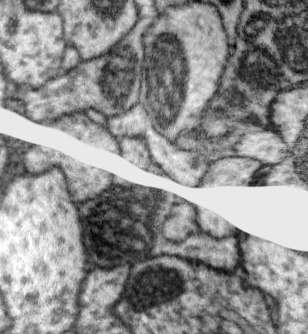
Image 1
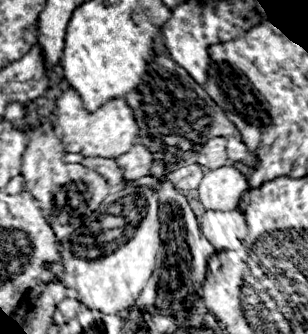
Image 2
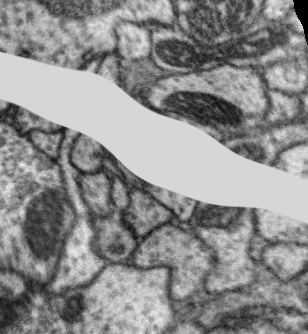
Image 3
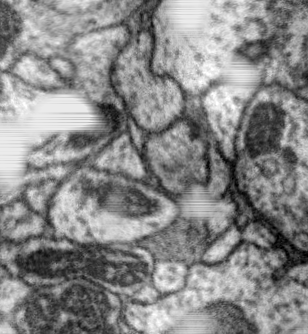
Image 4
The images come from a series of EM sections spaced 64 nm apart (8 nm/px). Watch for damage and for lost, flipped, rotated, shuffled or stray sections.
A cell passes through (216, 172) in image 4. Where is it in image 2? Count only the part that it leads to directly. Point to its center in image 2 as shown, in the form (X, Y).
(213, 157)

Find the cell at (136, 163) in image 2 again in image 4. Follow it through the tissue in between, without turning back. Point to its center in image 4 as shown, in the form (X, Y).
(177, 158)

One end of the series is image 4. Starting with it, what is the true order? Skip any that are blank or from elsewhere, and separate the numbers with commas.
4, 3, 1, 2

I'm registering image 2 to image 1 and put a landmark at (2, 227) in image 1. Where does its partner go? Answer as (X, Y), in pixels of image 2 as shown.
(75, 32)

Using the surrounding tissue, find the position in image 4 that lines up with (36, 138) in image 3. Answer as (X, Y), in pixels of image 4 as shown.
(263, 233)

